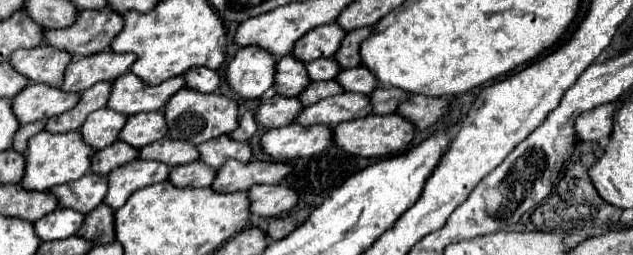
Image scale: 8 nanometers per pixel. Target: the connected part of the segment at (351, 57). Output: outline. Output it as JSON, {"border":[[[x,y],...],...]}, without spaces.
{"border":[[[363,27],[363,29],[355,29],[351,33],[345,35],[345,39],[341,41],[341,47],[337,49],[337,53],[333,55],[333,59],[339,63],[339,67],[349,69],[349,67],[357,67],[359,65],[359,55],[357,49],[361,45],[361,41],[369,35],[373,27]]]}

